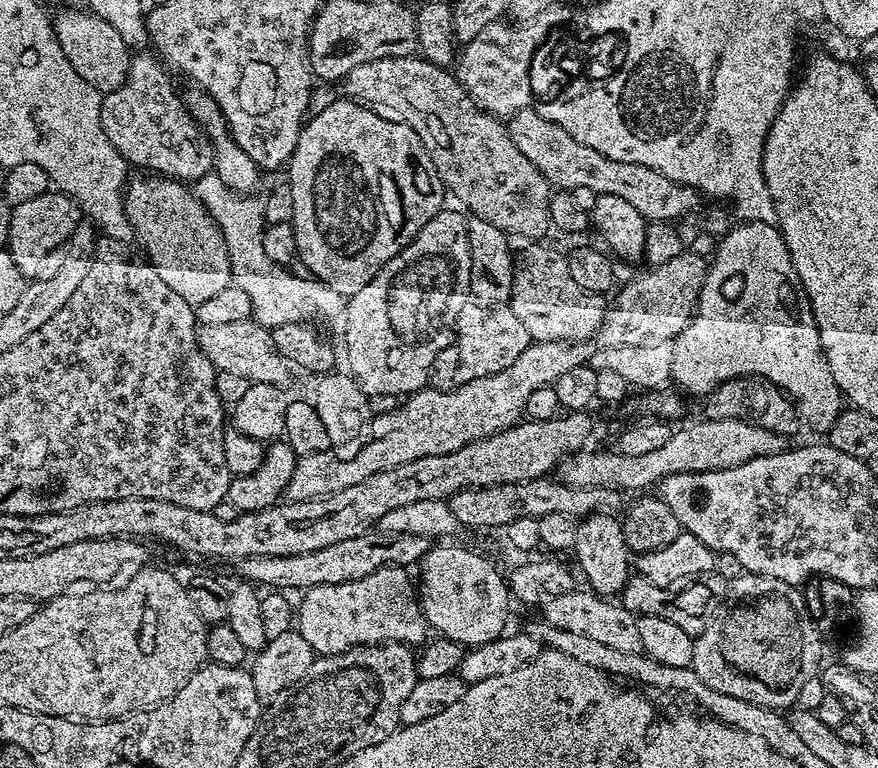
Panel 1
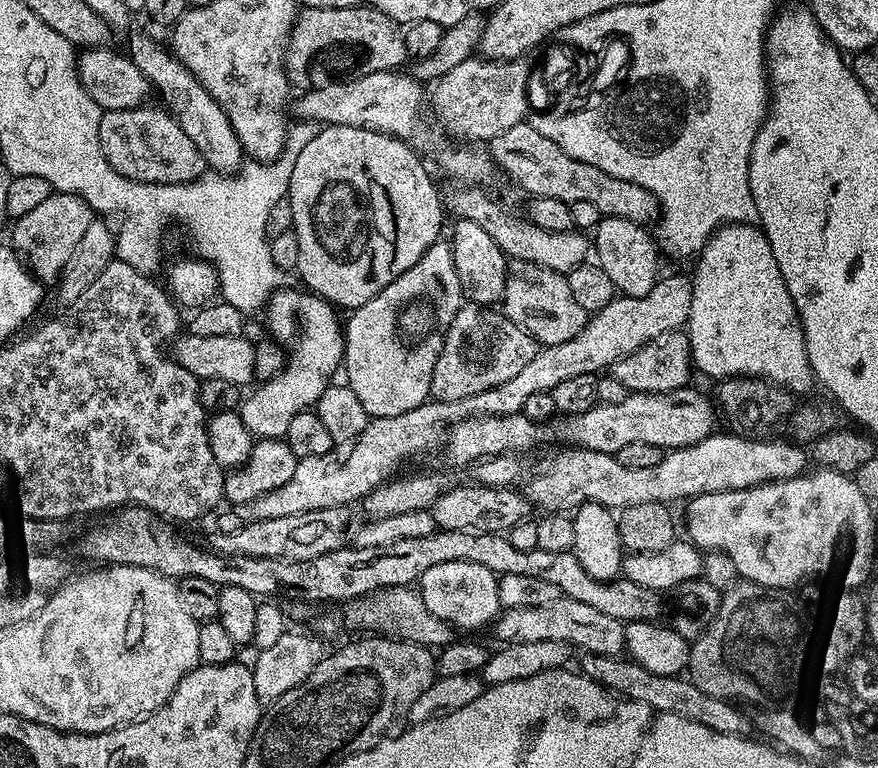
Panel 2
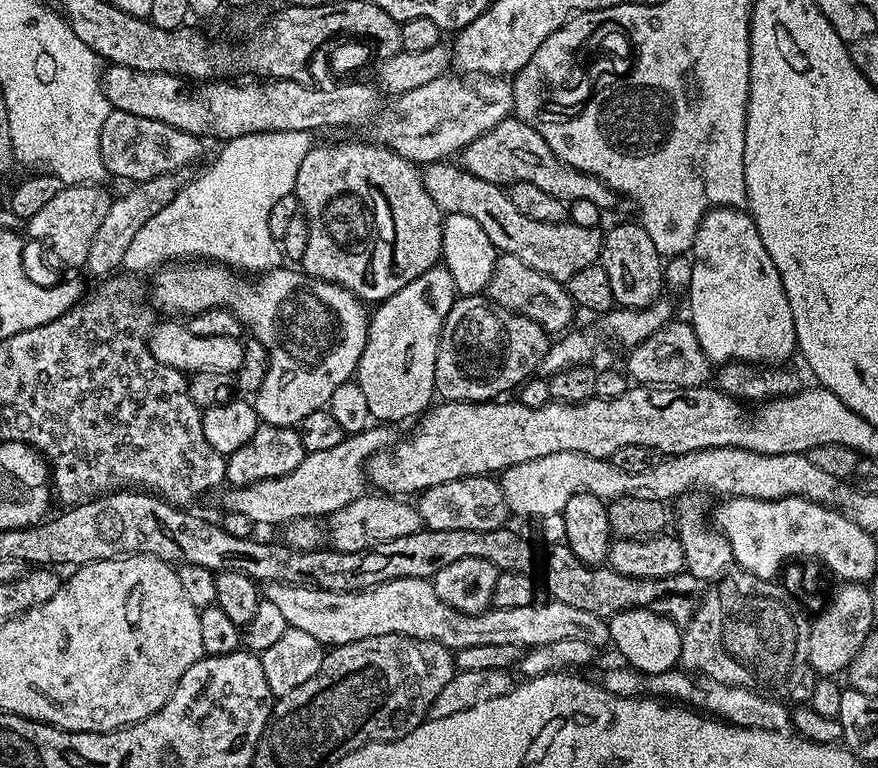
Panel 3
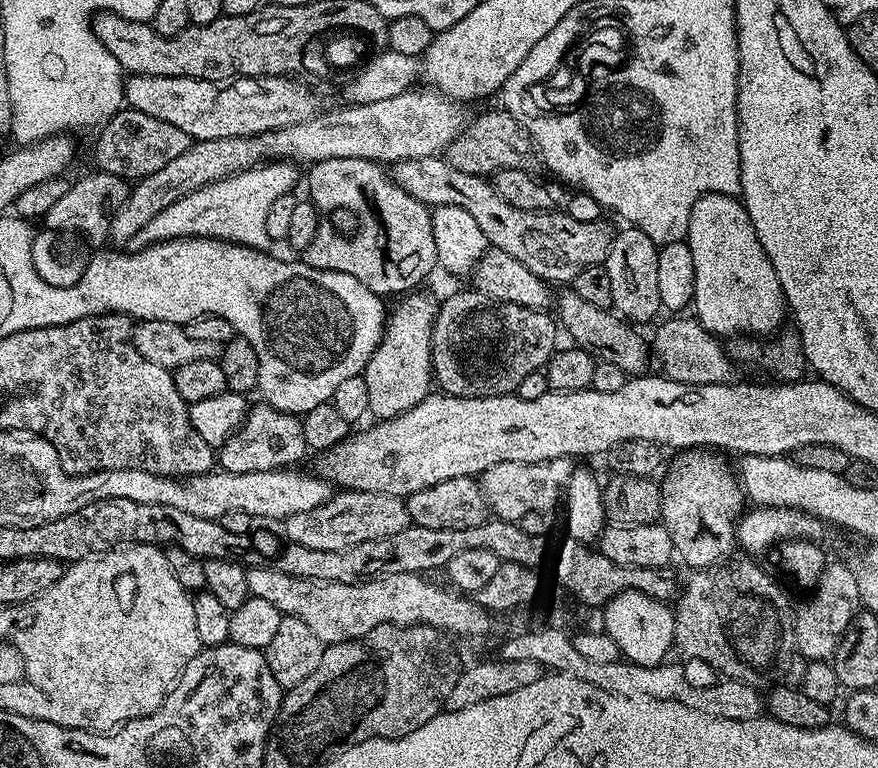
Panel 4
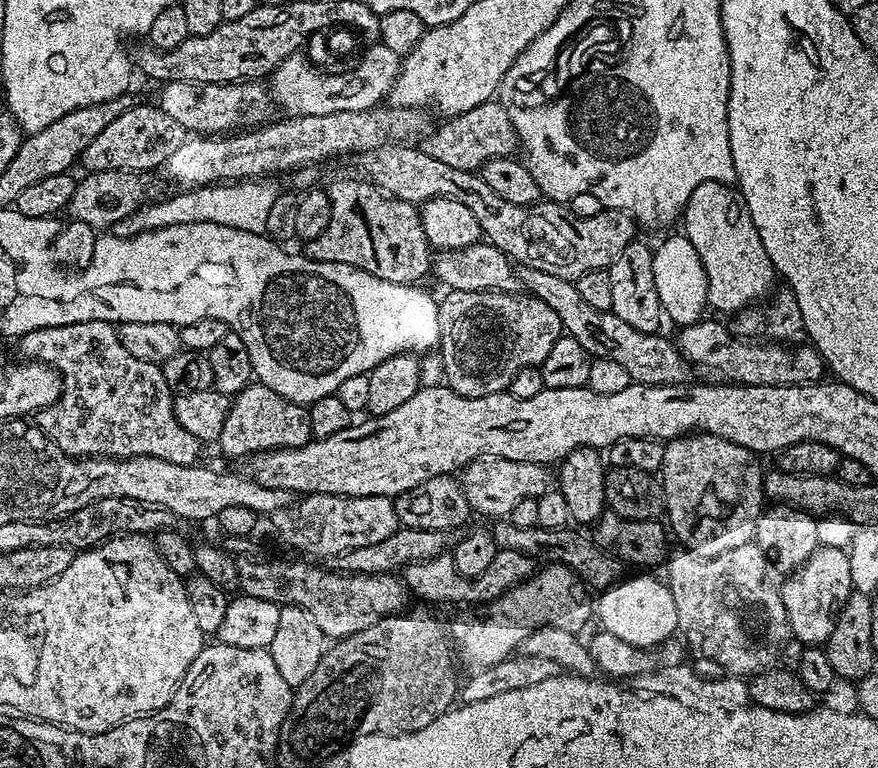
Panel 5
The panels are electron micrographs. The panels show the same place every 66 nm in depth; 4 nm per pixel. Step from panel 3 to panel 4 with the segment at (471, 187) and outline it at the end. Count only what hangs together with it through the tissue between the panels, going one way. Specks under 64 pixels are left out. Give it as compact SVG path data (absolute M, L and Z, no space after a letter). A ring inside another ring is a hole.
M440 156L397 160L394 165L394 179L399 188L406 190L418 202L432 208L438 206L462 206L478 222L482 234L486 234L489 245L498 250L506 250L513 258L518 258L534 274L543 280L571 282L583 270L595 264L603 264L608 257L610 231L603 219L594 222L574 222L567 211L549 210L546 212L527 212L502 202L493 190L491 183L483 176L462 174L454 170L447 160Z

